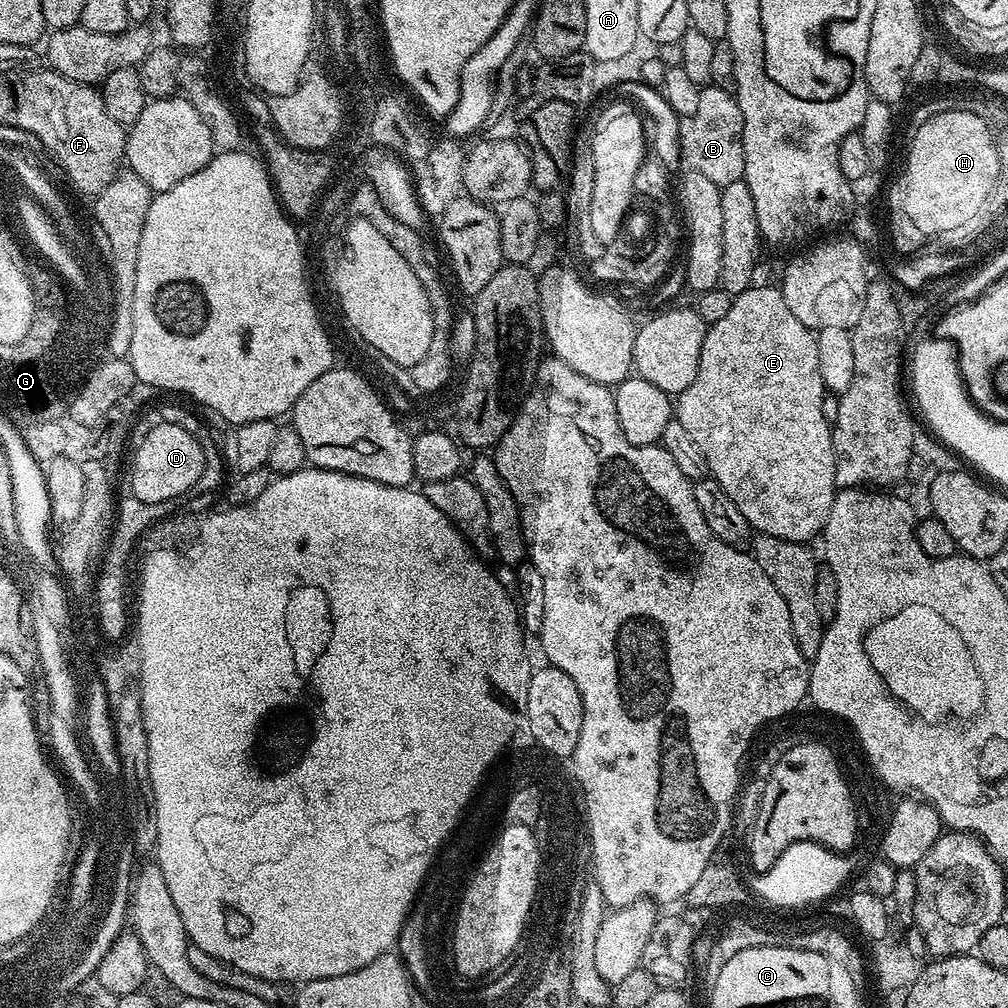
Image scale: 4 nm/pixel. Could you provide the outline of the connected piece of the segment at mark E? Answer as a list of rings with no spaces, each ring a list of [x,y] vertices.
[[[750,286],[745,292],[739,292],[732,301],[730,310],[723,318],[718,318],[718,322],[707,325],[704,341],[702,342],[702,354],[698,362],[698,374],[694,374],[694,382],[686,386],[674,400],[675,419],[686,426],[690,438],[698,442],[702,454],[708,463],[709,473],[720,481],[722,490],[734,498],[734,506],[742,510],[744,523],[749,529],[757,533],[782,538],[790,542],[812,542],[812,539],[819,537],[823,533],[826,522],[830,518],[830,506],[834,502],[838,491],[836,486],[836,451],[832,445],[833,425],[830,423],[830,416],[824,413],[824,396],[826,389],[823,384],[822,374],[819,370],[817,333],[803,325],[786,306],[786,299],[779,287],[756,288]]]

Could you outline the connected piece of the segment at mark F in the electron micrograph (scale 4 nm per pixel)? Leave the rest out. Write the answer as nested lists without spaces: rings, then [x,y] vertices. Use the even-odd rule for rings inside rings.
[[[51,70],[43,71],[29,72],[15,89],[14,124],[52,155],[51,163],[70,180],[77,193],[85,192],[88,198],[94,198],[106,190],[125,163],[125,125],[110,118],[104,99],[93,85],[74,82]],[[84,174],[96,178],[95,186],[87,182]]]

